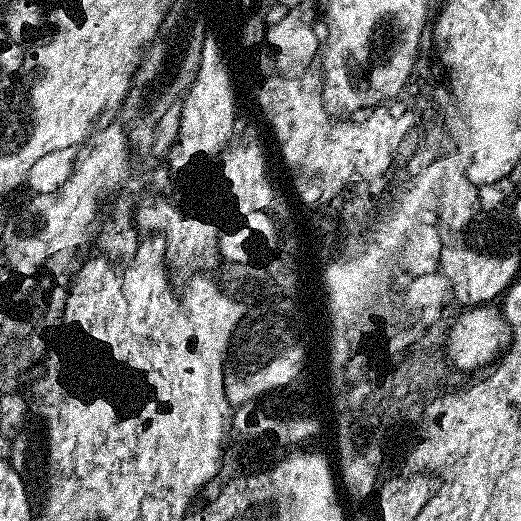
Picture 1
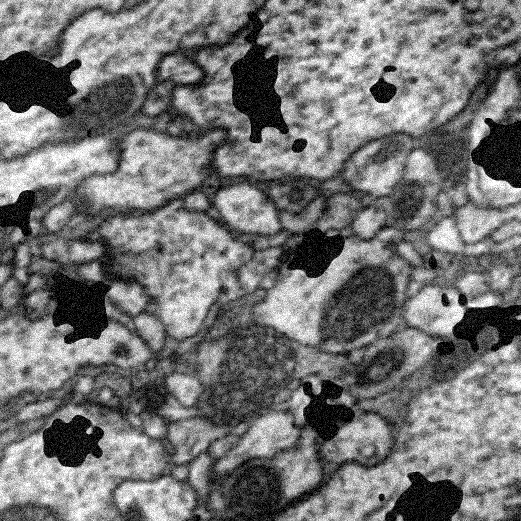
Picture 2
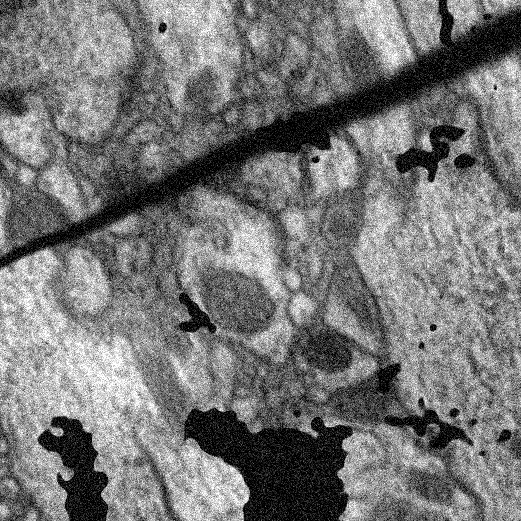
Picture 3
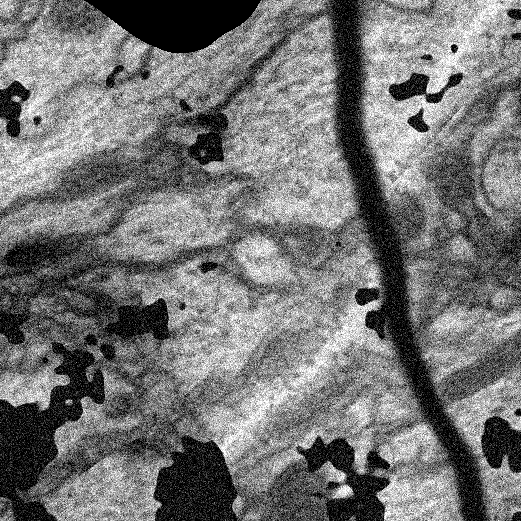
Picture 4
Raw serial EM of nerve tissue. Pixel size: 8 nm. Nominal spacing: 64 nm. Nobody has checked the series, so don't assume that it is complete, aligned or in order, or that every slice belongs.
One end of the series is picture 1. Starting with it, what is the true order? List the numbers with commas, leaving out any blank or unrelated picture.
1, 3, 4, 2

